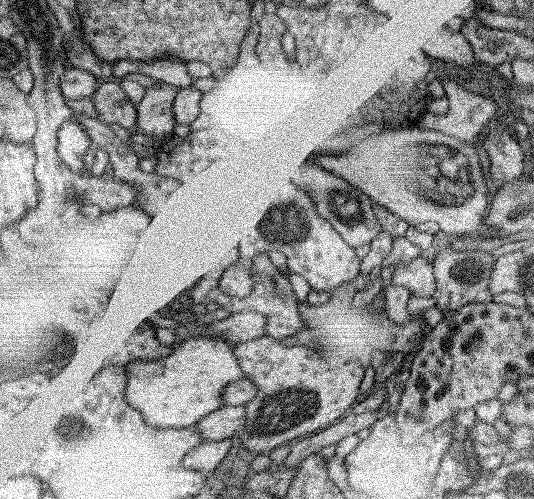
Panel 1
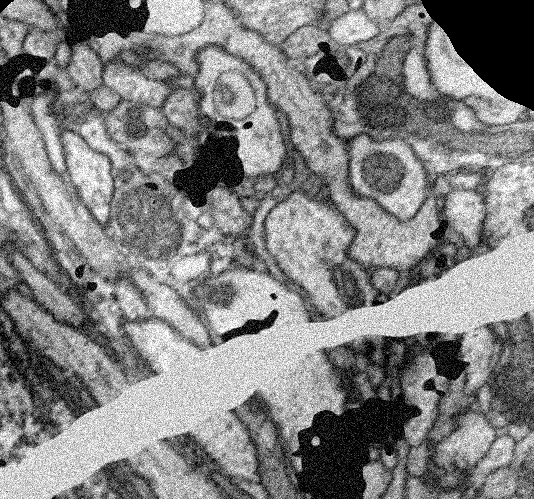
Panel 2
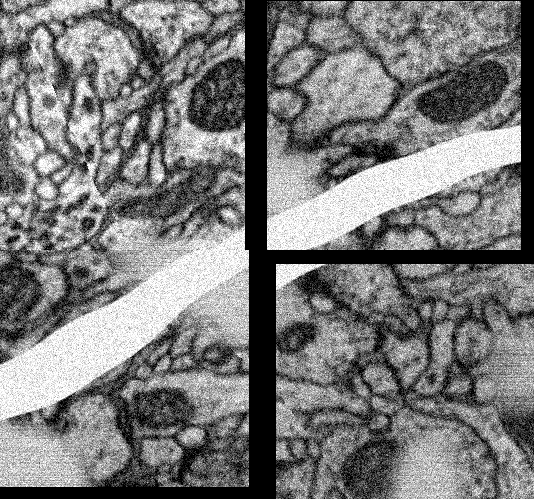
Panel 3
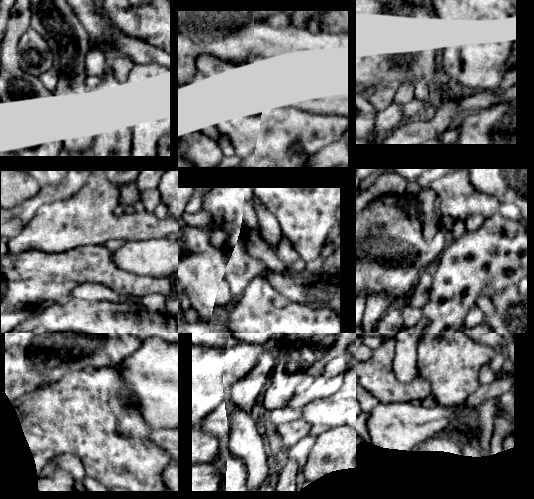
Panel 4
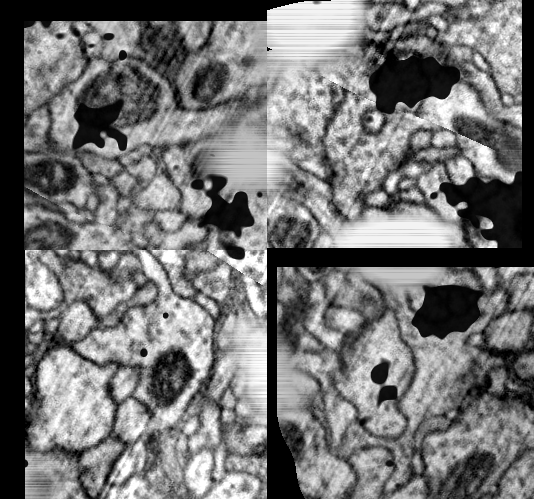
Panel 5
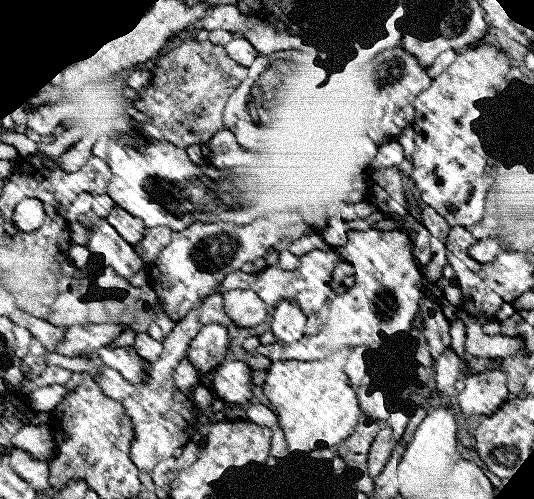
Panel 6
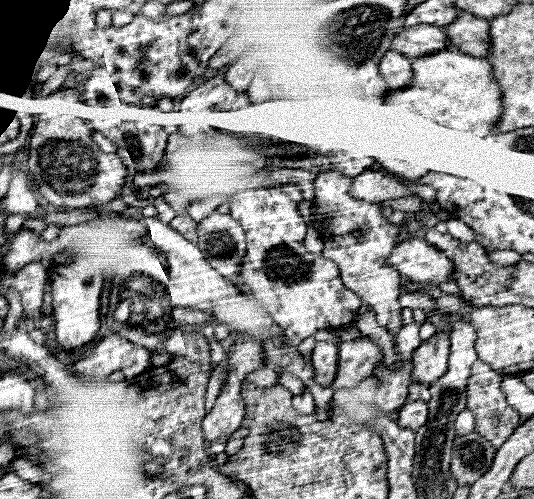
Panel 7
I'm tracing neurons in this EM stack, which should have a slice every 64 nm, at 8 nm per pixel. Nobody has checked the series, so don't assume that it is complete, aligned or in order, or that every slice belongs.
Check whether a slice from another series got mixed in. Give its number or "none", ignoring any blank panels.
2

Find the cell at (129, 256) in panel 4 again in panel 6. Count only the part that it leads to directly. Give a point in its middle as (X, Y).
(205, 352)

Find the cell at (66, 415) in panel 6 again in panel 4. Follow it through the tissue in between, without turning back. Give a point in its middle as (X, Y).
(88, 219)

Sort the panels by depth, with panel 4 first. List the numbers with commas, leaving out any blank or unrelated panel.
4, 3, 7, 1, 5, 6

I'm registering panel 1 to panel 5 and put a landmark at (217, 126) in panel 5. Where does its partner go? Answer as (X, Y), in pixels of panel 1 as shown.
(504, 243)

